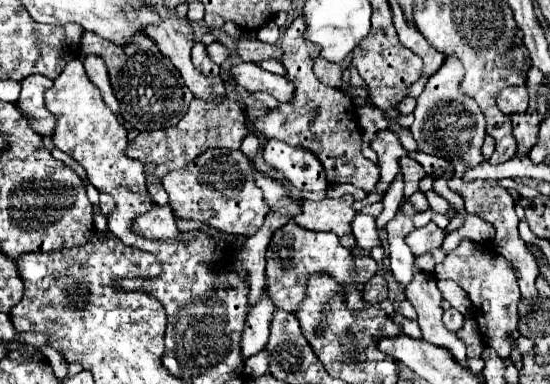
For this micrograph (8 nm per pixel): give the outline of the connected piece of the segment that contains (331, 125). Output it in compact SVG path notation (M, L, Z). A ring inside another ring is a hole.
M295 19L287 27L281 39L281 49L283 49L281 63L287 71L285 77L295 83L295 93L291 101L279 103L275 109L257 117L253 121L255 133L265 141L279 139L285 141L287 145L303 147L315 153L315 157L325 167L327 181L331 185L353 183L363 191L373 191L379 179L379 167L373 161L365 159L361 153L363 139L361 127L357 123L357 107L353 105L353 99L345 91L327 87L313 75L313 59L319 55L319 49L315 49L315 45L311 45L309 41L303 41L303 21Z

